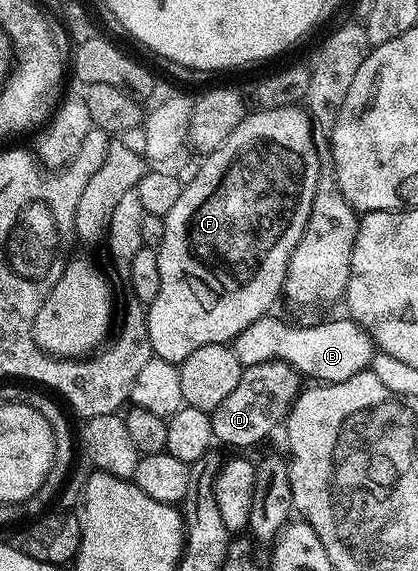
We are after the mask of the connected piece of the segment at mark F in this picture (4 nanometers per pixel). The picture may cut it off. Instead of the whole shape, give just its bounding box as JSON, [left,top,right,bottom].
[147,105,319,364]

